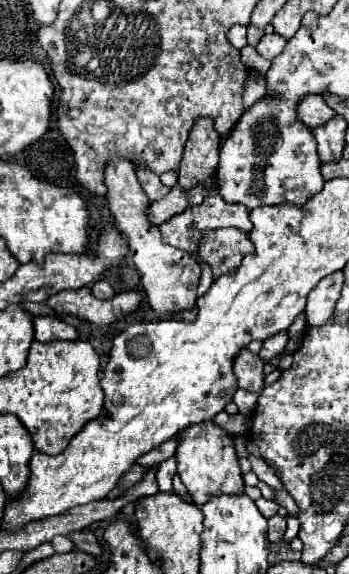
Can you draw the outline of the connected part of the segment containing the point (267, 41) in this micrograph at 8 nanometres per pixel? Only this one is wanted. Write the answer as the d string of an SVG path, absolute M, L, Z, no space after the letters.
M264 34L262 40L258 42L256 50L258 50L258 54L262 58L272 60L274 56L278 56L284 50L284 46L286 46L286 40L282 36L278 36L278 34Z

